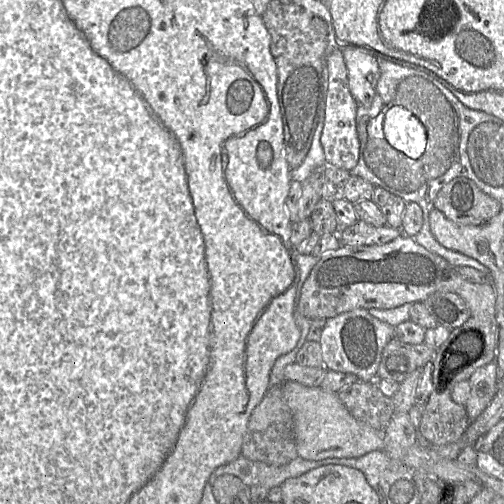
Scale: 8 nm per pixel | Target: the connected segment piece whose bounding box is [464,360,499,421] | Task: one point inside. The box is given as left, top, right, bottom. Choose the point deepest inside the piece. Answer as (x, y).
(484, 383)

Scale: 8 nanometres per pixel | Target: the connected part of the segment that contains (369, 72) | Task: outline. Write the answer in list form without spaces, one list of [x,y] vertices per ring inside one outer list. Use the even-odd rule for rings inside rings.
[[[343,48],[348,87],[358,106],[370,106],[380,77],[377,57],[364,49]]]

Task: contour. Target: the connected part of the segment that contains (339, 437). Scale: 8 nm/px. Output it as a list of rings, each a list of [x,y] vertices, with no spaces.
[[[298,382],[282,383],[284,399],[294,420],[296,448],[299,457],[307,460],[356,458],[384,449],[384,431],[378,431],[356,420],[340,401],[337,393],[320,387],[307,387]]]

